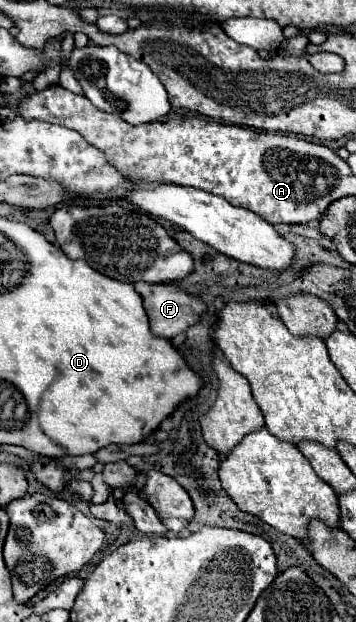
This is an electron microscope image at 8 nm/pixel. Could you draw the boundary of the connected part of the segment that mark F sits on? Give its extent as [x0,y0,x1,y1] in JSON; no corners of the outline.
[143,285,205,339]

